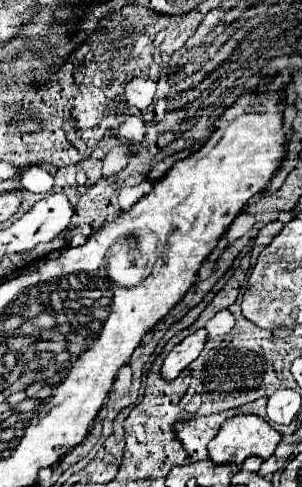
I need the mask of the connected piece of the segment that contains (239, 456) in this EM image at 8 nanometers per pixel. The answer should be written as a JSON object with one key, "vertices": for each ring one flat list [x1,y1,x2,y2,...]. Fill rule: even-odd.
{"vertices":[[238,414,234,418,228,418,220,432,214,436,214,440,210,440,208,444,208,454,210,454,210,460,214,464,228,464,228,462,234,462,236,466,240,466,246,458,250,456,260,456,262,460,270,458,278,446,278,442,282,440,282,436,260,416,254,416,254,414]]}

